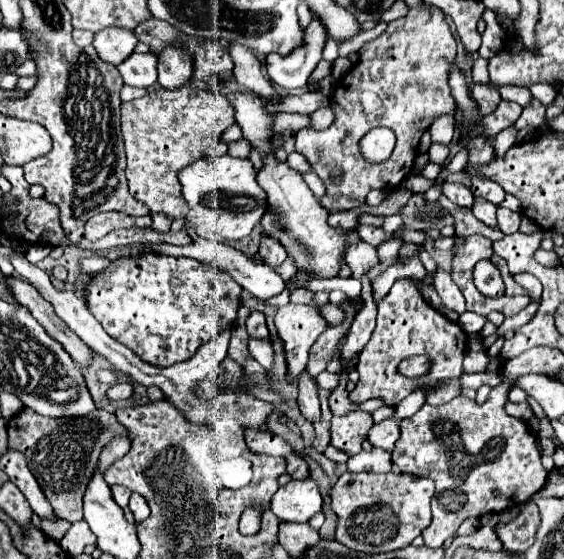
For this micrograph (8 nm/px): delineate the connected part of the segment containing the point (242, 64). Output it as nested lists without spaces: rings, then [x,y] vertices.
[[[231,41],[227,45],[227,51],[235,63],[235,79],[237,83],[241,83],[243,87],[263,95],[263,97],[279,97],[279,93],[271,87],[271,81],[267,81],[263,75],[261,75],[261,63],[259,59],[243,45]]]

